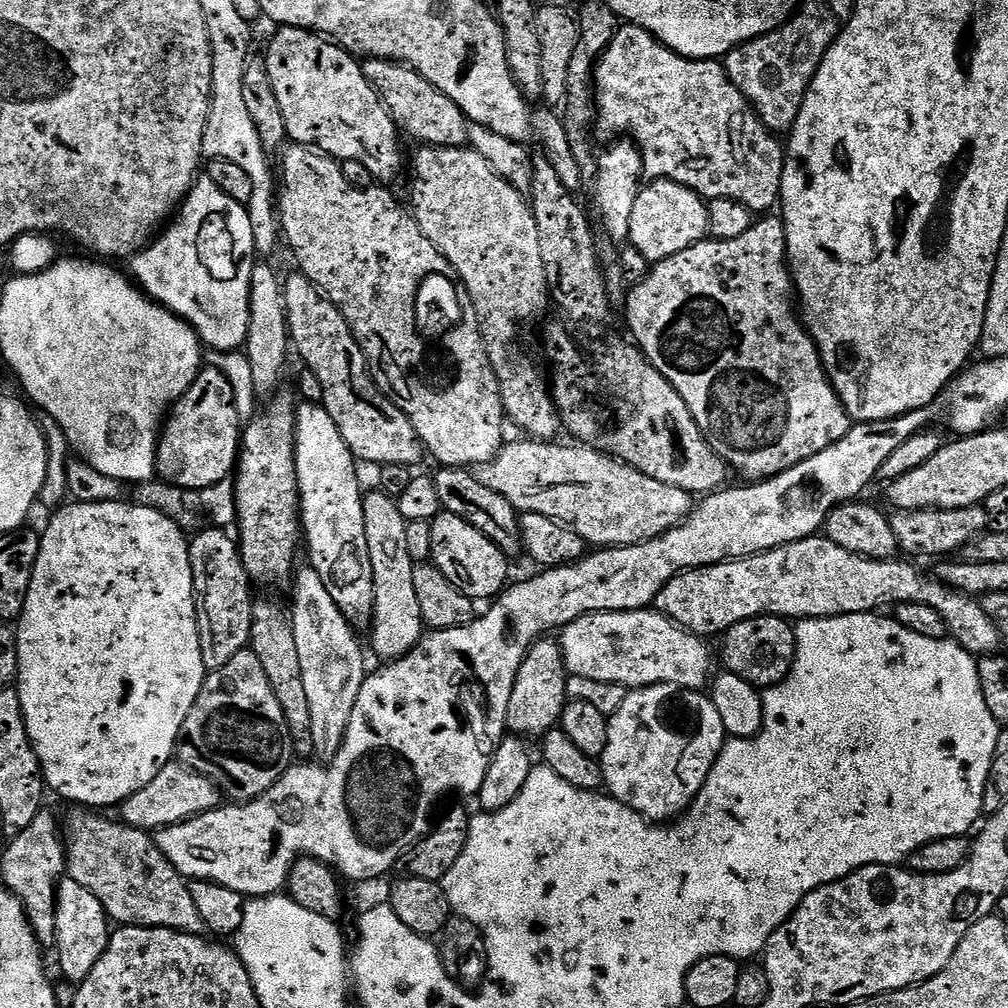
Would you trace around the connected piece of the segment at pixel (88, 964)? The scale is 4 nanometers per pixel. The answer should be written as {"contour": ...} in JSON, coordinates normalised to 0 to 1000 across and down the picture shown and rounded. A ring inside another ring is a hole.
{"contour":[[[66,871],[61,872],[56,879],[56,898],[51,936],[56,936],[56,952],[60,955],[60,964],[66,975],[78,978],[97,958],[97,950],[107,938],[109,928],[109,914],[101,895],[93,891],[83,879]]]}

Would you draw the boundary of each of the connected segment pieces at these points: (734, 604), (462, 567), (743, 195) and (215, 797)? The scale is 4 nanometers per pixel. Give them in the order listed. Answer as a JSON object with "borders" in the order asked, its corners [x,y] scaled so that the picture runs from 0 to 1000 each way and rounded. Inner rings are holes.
{"borders":[[[[811,530],[801,532],[792,538],[784,538],[780,542],[772,542],[763,548],[754,548],[750,552],[741,552],[738,556],[719,556],[716,560],[706,560],[703,563],[684,563],[682,567],[674,567],[669,573],[665,573],[665,577],[661,577],[661,581],[657,581],[657,585],[651,591],[649,600],[650,606],[655,607],[661,613],[665,614],[682,627],[687,627],[688,630],[695,633],[703,633],[702,631],[717,632],[718,628],[723,623],[728,622],[732,617],[740,617],[744,613],[752,613],[753,611],[777,611],[783,617],[793,617],[795,615],[811,615],[812,613],[819,613],[820,611],[838,611],[839,609],[851,609],[859,607],[862,609],[868,608],[870,605],[877,605],[882,601],[898,599],[899,597],[911,597],[915,601],[927,601],[927,605],[931,605],[931,609],[935,609],[935,613],[940,622],[940,631],[948,636],[951,643],[957,643],[965,651],[971,653],[974,651],[983,651],[993,646],[992,630],[986,621],[986,617],[982,617],[982,613],[978,609],[975,598],[971,594],[959,591],[954,587],[948,587],[945,583],[941,583],[939,579],[934,579],[930,574],[921,571],[913,572],[913,567],[908,563],[908,559],[898,558],[896,555],[890,554],[887,556],[864,556],[858,552],[851,550],[843,550],[843,546],[835,546],[835,542],[831,542],[827,538],[823,538],[820,532]]],[[[439,506],[427,517],[425,525],[429,543],[427,558],[438,569],[438,573],[450,581],[450,585],[473,597],[487,596],[500,586],[506,575],[505,553],[496,547],[494,541],[486,538],[486,534],[482,534],[458,514]]],[[[620,23],[618,26],[612,27],[609,38],[605,42],[605,46],[595,56],[595,60],[591,63],[589,72],[589,123],[595,126],[595,131],[599,135],[607,135],[603,137],[615,137],[618,131],[624,131],[626,142],[630,144],[635,152],[635,162],[637,171],[644,180],[649,179],[667,179],[670,183],[677,185],[689,190],[691,194],[699,199],[720,197],[727,198],[735,202],[745,209],[747,212],[762,212],[771,205],[774,197],[774,182],[776,181],[776,173],[778,172],[778,161],[780,158],[779,148],[776,146],[769,134],[763,131],[757,123],[750,117],[750,112],[744,109],[744,104],[738,98],[736,92],[722,80],[722,75],[718,71],[717,63],[713,59],[708,60],[682,60],[679,56],[667,52],[663,47],[651,37],[647,36],[632,24]]],[[[168,756],[157,768],[157,772],[149,776],[149,780],[137,784],[137,788],[118,799],[117,810],[130,821],[158,823],[171,817],[180,817],[183,813],[189,813],[191,810],[199,810],[201,806],[209,806],[219,794],[214,779],[178,757]]]]}

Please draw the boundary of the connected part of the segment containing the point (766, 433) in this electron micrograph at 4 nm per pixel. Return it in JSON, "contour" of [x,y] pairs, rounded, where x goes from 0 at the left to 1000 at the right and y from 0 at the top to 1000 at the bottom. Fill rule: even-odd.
{"contour":[[[762,212],[751,217],[736,236],[723,238],[707,238],[699,236],[686,246],[677,248],[677,252],[669,252],[669,256],[661,256],[644,269],[643,275],[626,287],[623,294],[623,325],[627,328],[630,344],[638,349],[639,354],[673,387],[677,399],[685,407],[690,417],[694,430],[702,438],[702,443],[713,450],[714,455],[722,461],[727,469],[735,468],[742,478],[762,476],[765,472],[784,466],[784,462],[792,462],[792,458],[800,458],[800,454],[808,454],[808,450],[815,450],[819,442],[827,442],[843,424],[843,414],[826,388],[825,382],[817,371],[813,352],[806,340],[805,334],[796,324],[791,311],[788,309],[788,283],[784,267],[780,261],[778,244],[778,219],[773,213]]]}

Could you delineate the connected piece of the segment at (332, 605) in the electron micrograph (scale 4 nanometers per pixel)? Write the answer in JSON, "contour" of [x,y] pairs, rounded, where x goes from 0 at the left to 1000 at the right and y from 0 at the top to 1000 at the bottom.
{"contour":[[[302,562],[302,563],[295,563],[292,567],[292,576],[294,575],[294,592],[290,595],[290,607],[288,603],[288,614],[290,617],[290,628],[292,629],[292,641],[296,645],[296,661],[298,662],[298,669],[300,671],[300,682],[304,685],[304,696],[307,700],[306,708],[306,725],[305,729],[310,730],[310,742],[313,745],[313,753],[317,756],[324,756],[329,754],[333,750],[337,743],[337,737],[341,734],[341,729],[345,723],[345,717],[347,716],[347,704],[351,702],[351,696],[355,692],[355,685],[361,680],[361,673],[363,670],[363,664],[361,664],[361,651],[357,648],[357,639],[353,636],[351,625],[345,618],[345,615],[338,610],[333,598],[327,589],[323,585],[320,577],[315,573],[315,569],[309,563],[309,562]]]}

